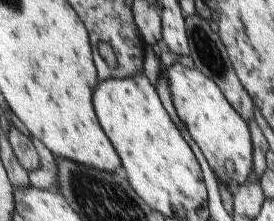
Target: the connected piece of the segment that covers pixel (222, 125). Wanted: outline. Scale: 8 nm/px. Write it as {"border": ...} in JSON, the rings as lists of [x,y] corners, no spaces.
{"border":[[[175,62],[167,73],[172,102],[181,123],[199,146],[217,180],[227,184],[233,192],[237,186],[247,181],[252,170],[251,131],[247,122],[229,106],[229,100],[217,82],[199,69],[187,68]]]}

